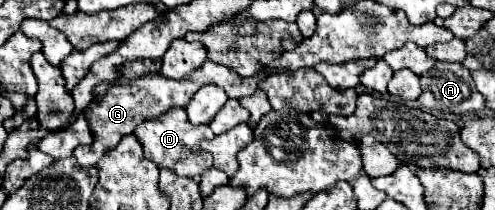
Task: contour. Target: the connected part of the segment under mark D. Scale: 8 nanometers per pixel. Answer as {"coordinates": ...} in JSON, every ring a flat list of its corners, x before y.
{"coordinates":[[183,109,167,111,167,115,161,115,157,119,151,119,147,123,141,123,135,129,137,139,143,145,143,153,147,159,151,159,159,169,171,169,179,177,191,177,199,179,201,177,201,163,213,163,211,153,201,149,201,139,213,139,213,131,207,125,191,125,187,119,187,113]]}

